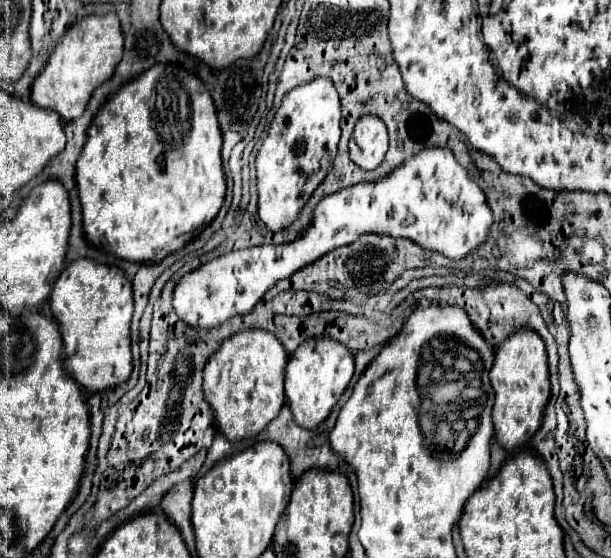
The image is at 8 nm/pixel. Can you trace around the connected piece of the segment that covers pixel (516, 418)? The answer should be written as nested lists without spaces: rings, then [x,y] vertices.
[[[519,329],[519,333],[513,333],[507,341],[503,341],[503,345],[495,349],[491,385],[495,389],[493,405],[495,439],[507,451],[515,451],[521,445],[525,445],[539,429],[545,405],[551,395],[545,343],[533,329]]]

